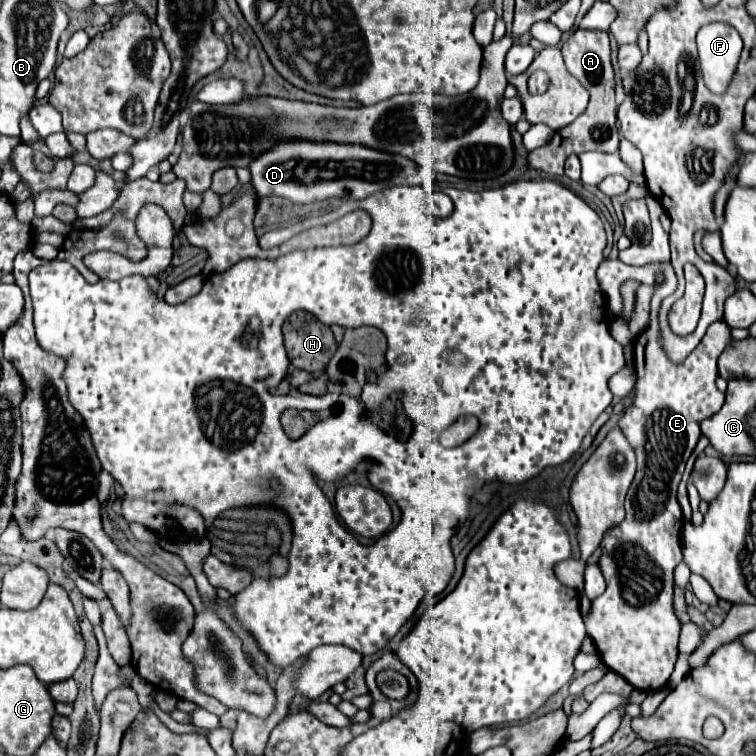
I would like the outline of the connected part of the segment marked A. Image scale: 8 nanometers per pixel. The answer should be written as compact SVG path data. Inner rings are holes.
M575 30L569 40L561 46L567 70L589 90L589 106L587 110L569 126L565 126L563 136L557 132L553 138L533 150L527 158L529 166L535 170L543 170L555 176L563 174L563 164L569 154L581 154L587 150L597 152L617 152L619 148L619 132L617 132L617 104L615 104L615 74L611 66L611 48L609 48L609 34L603 30Z

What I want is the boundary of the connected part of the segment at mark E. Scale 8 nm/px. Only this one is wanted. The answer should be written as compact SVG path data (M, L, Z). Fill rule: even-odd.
M604 260L597 269L597 279L607 298L608 308L617 316L622 312L622 299L616 299L614 294L619 291L622 278L631 278L655 288L649 324L635 340L637 382L633 404L619 420L619 428L637 454L637 474L625 498L625 520L611 528L601 542L603 554L599 566L607 580L607 590L591 602L589 614L583 616L583 622L603 664L625 676L633 688L653 692L663 688L673 672L681 628L673 610L673 570L683 558L679 544L683 514L677 502L677 486L685 462L701 438L701 420L713 416L723 406L725 394L715 386L717 358L731 342L731 334L729 326L719 320L707 328L699 346L681 366L667 362L667 356L659 346L657 310L661 300L673 294L677 286L671 264L627 266L619 260ZM657 274L663 276L661 284L657 284Z

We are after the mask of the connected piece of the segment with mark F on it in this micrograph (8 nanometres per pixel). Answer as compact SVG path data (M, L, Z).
M705 24L697 32L697 48L707 88L721 94L731 82L731 74L735 74L743 48L741 36L727 24Z

